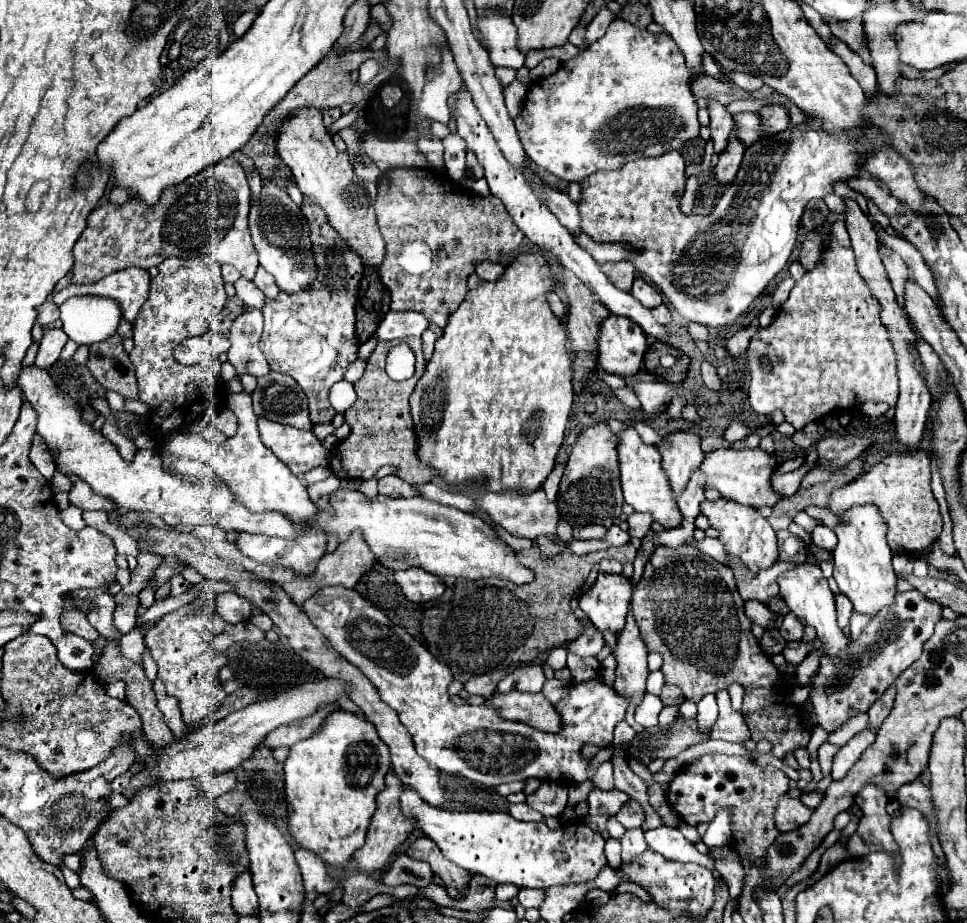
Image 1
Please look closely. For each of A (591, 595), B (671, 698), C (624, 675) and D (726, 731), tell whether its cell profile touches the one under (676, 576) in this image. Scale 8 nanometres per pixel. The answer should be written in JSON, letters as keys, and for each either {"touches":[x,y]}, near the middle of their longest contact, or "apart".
{"A":{"touches":[631,597]},"B":{"touches":[677,686]},"C":{"touches":[639,630]},"D":{"touches":[746,723]}}

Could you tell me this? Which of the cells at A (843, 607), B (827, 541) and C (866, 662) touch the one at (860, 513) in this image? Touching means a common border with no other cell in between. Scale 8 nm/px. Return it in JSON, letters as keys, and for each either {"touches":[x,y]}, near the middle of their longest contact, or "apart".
{"A":{"touches":[849,600]},"B":{"touches":[836,539]},"C":{"touches":[886,607]}}

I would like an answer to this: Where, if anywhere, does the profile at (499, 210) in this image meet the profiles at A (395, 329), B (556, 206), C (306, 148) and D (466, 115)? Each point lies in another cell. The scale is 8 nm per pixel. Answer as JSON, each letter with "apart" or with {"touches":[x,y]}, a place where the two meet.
{"A":{"touches":[412,310]},"B":"apart","C":{"touches":[378,227]},"D":{"touches":[510,216]}}

